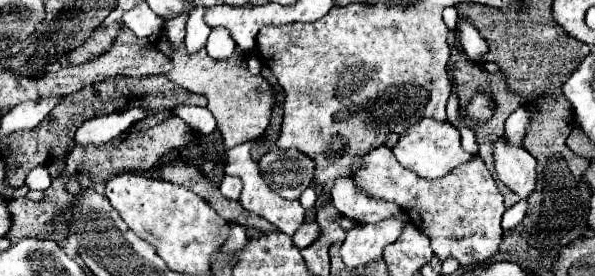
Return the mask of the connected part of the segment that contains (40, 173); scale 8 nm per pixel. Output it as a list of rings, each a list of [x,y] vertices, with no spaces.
[[[38,166],[26,176],[26,186],[30,186],[30,190],[46,190],[50,184],[52,180],[46,166]]]

